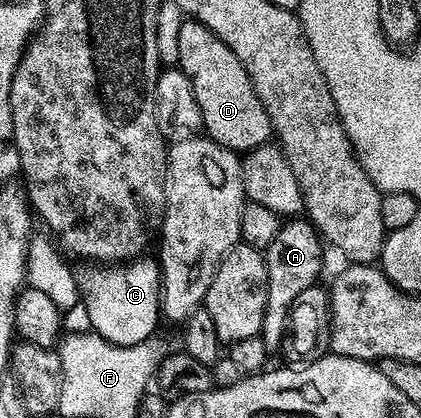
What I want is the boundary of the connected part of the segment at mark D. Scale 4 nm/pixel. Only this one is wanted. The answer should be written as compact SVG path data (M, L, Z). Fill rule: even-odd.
M185 18L178 29L179 70L186 73L198 101L202 131L218 145L237 153L253 151L273 138L272 122L238 57L206 25Z

